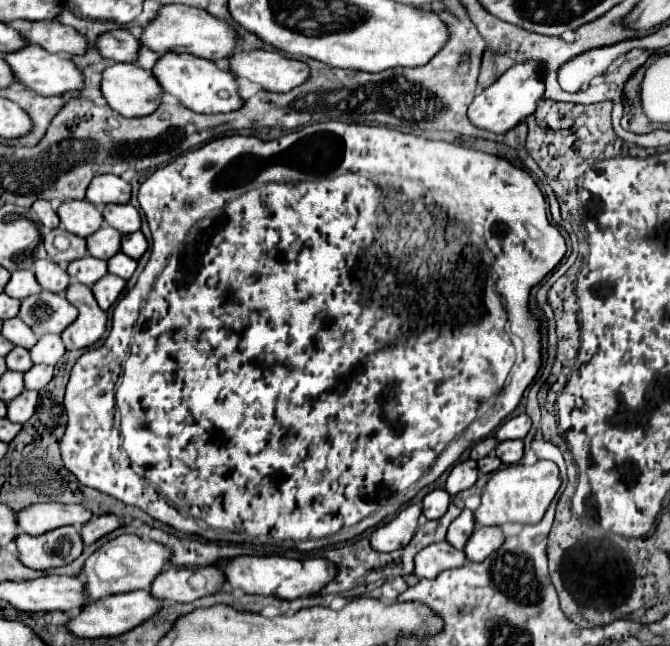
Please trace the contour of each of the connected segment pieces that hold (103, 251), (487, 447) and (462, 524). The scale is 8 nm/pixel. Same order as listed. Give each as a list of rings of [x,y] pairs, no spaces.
[[[104,225],[102,229],[98,229],[90,237],[86,237],[88,253],[98,259],[110,259],[112,255],[116,255],[120,251],[120,239],[122,239],[120,231]]]
[[[488,435],[486,439],[482,439],[482,441],[478,441],[474,447],[472,447],[472,451],[470,451],[470,459],[474,459],[474,461],[478,461],[478,459],[482,459],[482,457],[486,457],[486,455],[490,455],[492,451],[494,451],[494,447],[496,447],[496,439],[494,439],[494,435]]]
[[[464,509],[448,527],[448,533],[446,533],[446,541],[456,547],[456,549],[462,549],[464,543],[468,541],[468,537],[472,535],[472,527],[474,527],[474,517],[472,517],[472,511],[470,509]]]

